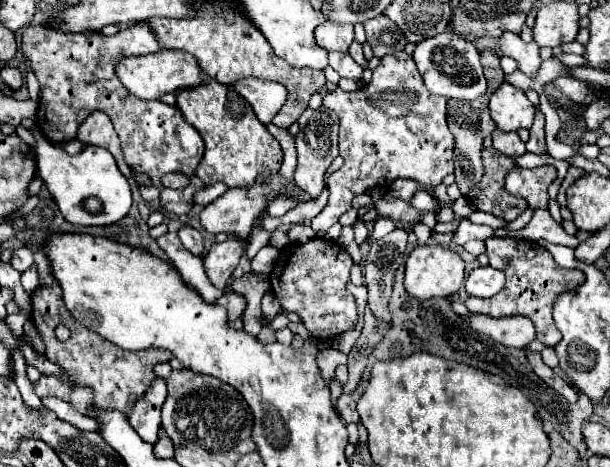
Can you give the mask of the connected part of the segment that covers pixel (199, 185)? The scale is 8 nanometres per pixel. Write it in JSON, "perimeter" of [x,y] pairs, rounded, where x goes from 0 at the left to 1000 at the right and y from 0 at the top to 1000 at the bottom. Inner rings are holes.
{"perimeter":[[[225,49],[185,79],[172,79],[166,71],[97,71],[74,54],[48,54],[38,66],[34,105],[41,126],[51,131],[51,148],[67,182],[61,268],[80,302],[100,310],[123,298],[130,268],[143,255],[143,246],[152,238],[169,238],[179,246],[189,285],[195,289],[205,349],[221,370],[244,375],[248,396],[264,409],[264,443],[284,460],[307,460],[313,452],[320,439],[316,418],[336,405],[333,388],[326,388],[320,375],[336,319],[330,289],[300,255],[287,225],[225,212],[189,161],[189,139],[202,122],[261,109],[261,96],[241,49]],[[284,366],[310,375],[313,392],[290,409],[267,400],[264,379]]]}

